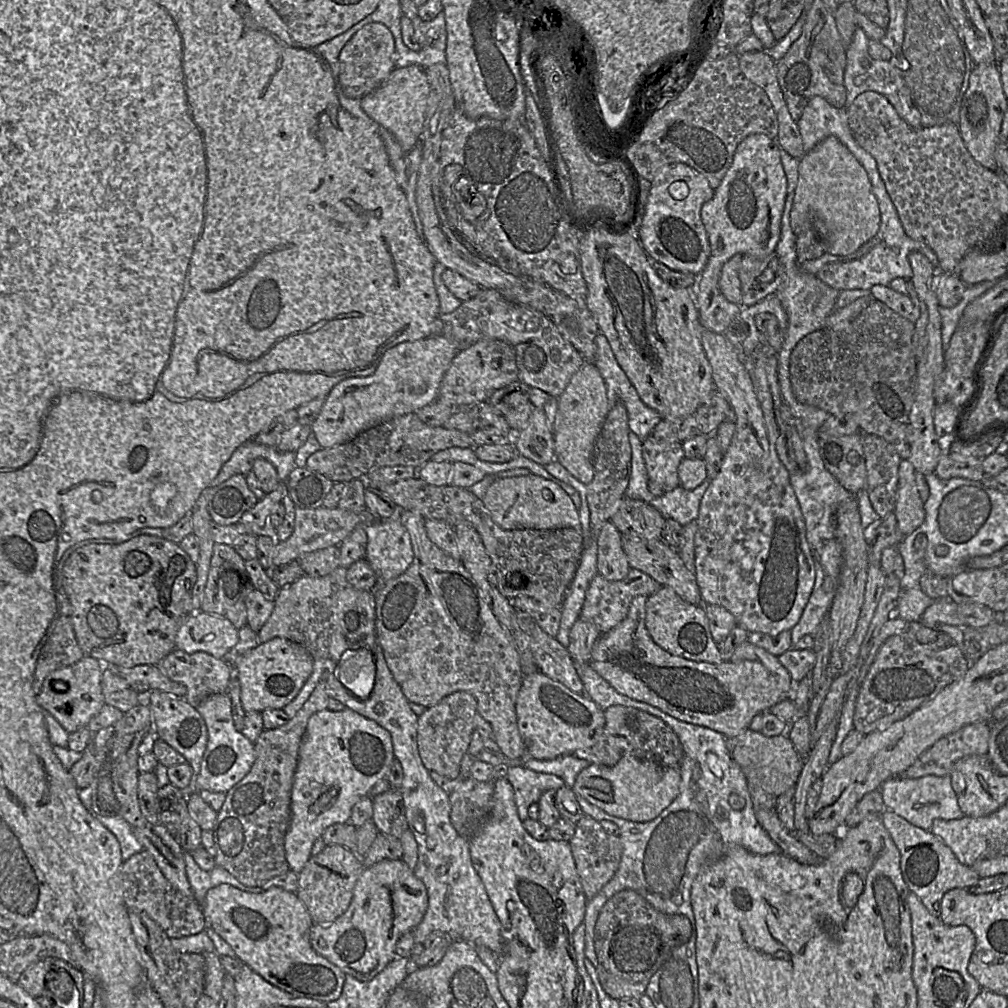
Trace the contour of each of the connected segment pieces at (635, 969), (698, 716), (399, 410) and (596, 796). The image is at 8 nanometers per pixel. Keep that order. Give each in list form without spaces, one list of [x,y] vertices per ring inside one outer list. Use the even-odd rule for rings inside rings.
[[[625,889],[615,894],[601,909],[594,928],[596,971],[603,990],[613,999],[639,999],[645,995],[651,977],[670,957],[672,951],[693,935],[693,924],[682,914],[667,914],[654,908],[638,892]]]
[[[636,596],[631,601],[627,616],[608,632],[601,634],[590,652],[589,665],[618,693],[650,704],[680,721],[714,730],[726,738],[741,734],[757,714],[769,712],[774,705],[792,695],[781,689],[776,678],[759,662],[725,660],[708,663],[671,655],[653,641],[646,628],[646,600],[645,596]]]
[[[442,335],[403,342],[389,348],[380,358],[375,371],[364,377],[347,378],[336,384],[324,400],[317,418],[312,422],[312,434],[322,448],[331,448],[354,439],[360,433],[396,416],[415,413],[439,396],[442,378],[460,350]]]
[[[632,756],[621,758],[614,766],[590,763],[576,777],[572,790],[576,796],[611,816],[634,822],[648,822],[658,817],[680,793],[679,769]]]

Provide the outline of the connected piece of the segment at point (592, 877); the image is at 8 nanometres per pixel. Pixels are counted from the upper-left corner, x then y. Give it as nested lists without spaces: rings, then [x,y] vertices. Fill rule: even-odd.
[[[583,815],[575,823],[575,833],[569,841],[576,870],[587,900],[592,899],[615,875],[622,853],[618,836],[604,831],[599,821]]]

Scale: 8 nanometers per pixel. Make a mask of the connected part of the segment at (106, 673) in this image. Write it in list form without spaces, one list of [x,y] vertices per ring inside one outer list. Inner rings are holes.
[[[111,666],[104,668],[101,686],[105,704],[116,707],[123,713],[144,702],[144,696],[140,695],[124,679],[116,675],[111,670]]]

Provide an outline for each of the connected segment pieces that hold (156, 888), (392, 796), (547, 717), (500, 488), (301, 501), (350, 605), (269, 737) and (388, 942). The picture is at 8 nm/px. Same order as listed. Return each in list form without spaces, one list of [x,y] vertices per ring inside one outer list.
[[[146,850],[133,854],[121,865],[124,901],[128,909],[137,909],[154,920],[171,938],[199,934],[206,929],[201,905],[175,889],[165,878],[153,856]]]
[[[399,788],[373,797],[373,815],[371,818],[378,831],[400,838],[407,828],[403,797]]]
[[[541,672],[523,677],[515,710],[525,754],[537,760],[574,755],[576,751],[592,746],[604,732],[602,708],[585,694],[573,692]]]
[[[538,475],[497,479],[488,487],[481,501],[492,520],[505,530],[580,529],[579,510],[571,497],[558,484]]]
[[[306,467],[295,468],[286,480],[287,496],[295,509],[322,507],[325,496],[335,483],[324,475]]]
[[[338,567],[332,573],[324,577],[311,577],[303,575],[289,586],[281,588],[274,600],[274,608],[271,615],[269,616],[265,624],[261,627],[261,629],[257,632],[259,643],[267,642],[273,638],[284,638],[304,647],[309,652],[313,660],[330,659],[336,662],[337,665],[342,659],[343,655],[350,654],[348,652],[354,652],[364,647],[370,650],[373,646],[373,642],[376,643],[377,647],[380,647],[379,643],[377,642],[376,635],[376,605],[374,594],[371,590],[359,590],[351,586],[346,580],[346,571],[347,568]]]
[[[317,685],[301,709],[286,724],[274,729],[264,729],[253,743],[255,761],[250,771],[225,793],[224,803],[217,812],[211,830],[213,847],[208,852],[213,856],[216,867],[225,869],[246,886],[262,887],[268,880],[290,870],[285,856],[284,839],[291,818],[291,790],[299,747],[309,718],[314,713],[326,709],[329,698],[323,687]]]
[[[384,859],[365,868],[360,875],[346,912],[330,924],[314,924],[310,929],[310,942],[314,950],[338,966],[346,975],[360,981],[370,981],[396,958],[396,944],[408,931],[421,922],[428,907],[427,888],[402,859]]]

